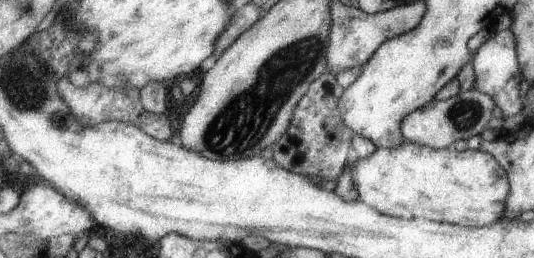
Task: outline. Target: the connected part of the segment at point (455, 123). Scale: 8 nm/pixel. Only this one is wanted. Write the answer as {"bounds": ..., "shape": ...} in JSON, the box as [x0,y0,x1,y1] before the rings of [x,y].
{"bounds":[400,89,493,149],"shape":[[[469,89],[442,101],[433,99],[406,114],[401,121],[400,131],[405,141],[432,149],[449,148],[456,140],[467,140],[475,134],[479,135],[491,120],[493,106],[493,100],[485,93]]]}

